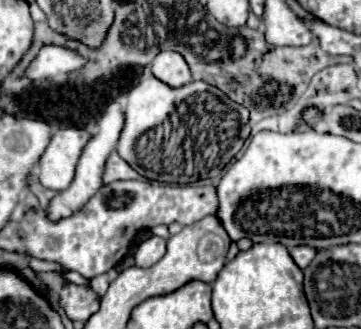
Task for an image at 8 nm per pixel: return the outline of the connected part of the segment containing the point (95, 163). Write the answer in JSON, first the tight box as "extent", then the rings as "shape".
{"extent":[48,102,124,220],"shape":[[[110,102],[104,110],[104,116],[100,120],[100,130],[98,134],[92,136],[92,140],[86,144],[82,156],[80,156],[80,162],[78,162],[78,168],[76,168],[76,176],[74,176],[74,182],[70,184],[70,188],[66,188],[64,192],[60,192],[50,204],[48,204],[48,216],[50,220],[60,220],[64,216],[70,216],[74,214],[76,210],[80,210],[88,200],[90,196],[102,186],[102,170],[104,170],[104,162],[106,158],[110,156],[110,152],[116,148],[116,142],[120,138],[120,132],[122,132],[122,126],[124,126],[124,114],[118,106],[118,102]]]}

